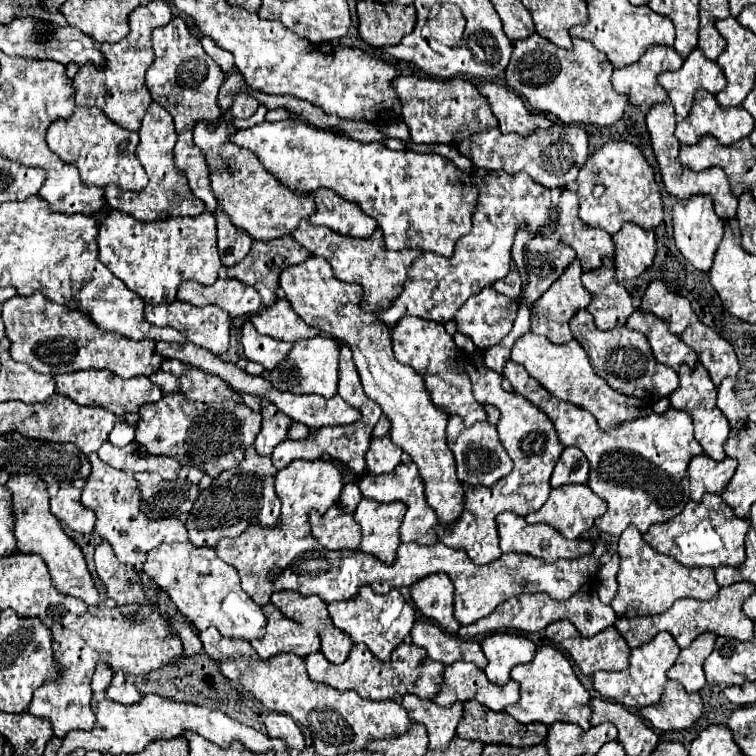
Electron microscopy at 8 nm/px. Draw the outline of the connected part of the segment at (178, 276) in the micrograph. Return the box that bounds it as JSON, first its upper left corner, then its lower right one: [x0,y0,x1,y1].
[99,210,221,304]

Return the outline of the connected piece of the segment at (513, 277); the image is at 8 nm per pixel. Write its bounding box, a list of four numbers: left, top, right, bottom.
[493,266,521,298]

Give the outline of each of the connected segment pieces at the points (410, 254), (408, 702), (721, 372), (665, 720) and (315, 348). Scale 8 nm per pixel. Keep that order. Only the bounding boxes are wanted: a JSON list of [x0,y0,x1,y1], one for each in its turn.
[[291,218,421,312],[401,694,463,750],[681,322,739,386],[639,680,703,730],[261,336,341,398]]

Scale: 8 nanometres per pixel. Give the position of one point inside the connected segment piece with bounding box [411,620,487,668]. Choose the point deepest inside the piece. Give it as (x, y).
(446, 648)

